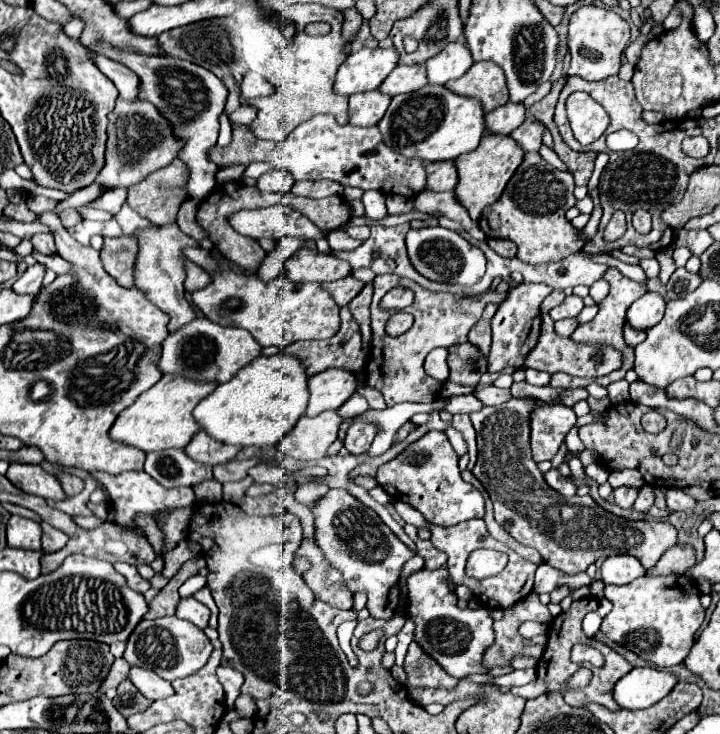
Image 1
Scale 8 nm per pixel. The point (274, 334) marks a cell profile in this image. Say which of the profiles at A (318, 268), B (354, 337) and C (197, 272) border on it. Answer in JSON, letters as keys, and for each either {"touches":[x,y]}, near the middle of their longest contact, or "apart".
{"A":{"touches":[299,282]},"B":{"touches":[318,339]},"C":{"touches":[205,286]}}

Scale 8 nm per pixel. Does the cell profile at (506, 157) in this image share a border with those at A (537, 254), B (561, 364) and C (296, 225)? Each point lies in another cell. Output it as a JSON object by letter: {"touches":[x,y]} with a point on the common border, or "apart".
{"A":{"touches":[504,188]},"B":"apart","C":"apart"}

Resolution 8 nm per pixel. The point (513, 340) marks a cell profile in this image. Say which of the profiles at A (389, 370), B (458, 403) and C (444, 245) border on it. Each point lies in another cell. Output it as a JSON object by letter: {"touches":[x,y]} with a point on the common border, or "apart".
{"A":{"touches":[503,299]},"B":"apart","C":"apart"}

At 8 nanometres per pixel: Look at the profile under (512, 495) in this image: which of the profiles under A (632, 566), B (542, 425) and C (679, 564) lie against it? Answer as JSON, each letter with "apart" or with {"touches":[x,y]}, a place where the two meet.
{"A":{"touches":[631,556]},"B":{"touches":[530,432]},"C":{"touches":[662,556]}}

